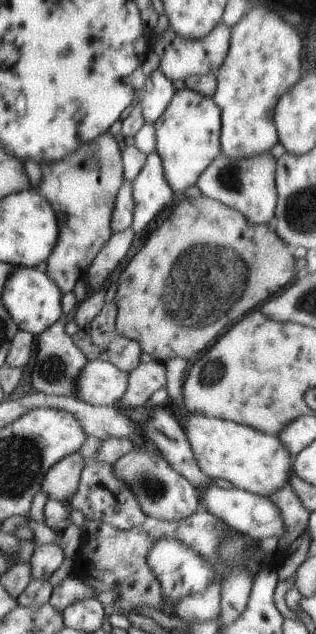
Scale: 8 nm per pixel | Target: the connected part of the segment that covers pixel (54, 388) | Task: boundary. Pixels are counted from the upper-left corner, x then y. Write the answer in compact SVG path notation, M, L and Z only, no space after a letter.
M84 277L81 278L79 283L76 283L73 293L76 297L77 307L75 307L67 313L62 315L61 319L57 321L54 326L49 327L47 331L43 331L39 337L37 337L37 355L35 355L35 367L33 367L33 373L31 373L31 383L33 388L37 392L42 392L46 395L61 395L66 397L77 397L77 389L75 389L75 383L77 383L77 377L79 373L83 371L83 367L87 365L88 360L85 355L79 350L79 347L75 346L72 341L72 337L65 333L65 325L74 320L75 313L77 313L78 305L88 296L88 285L84 281Z

